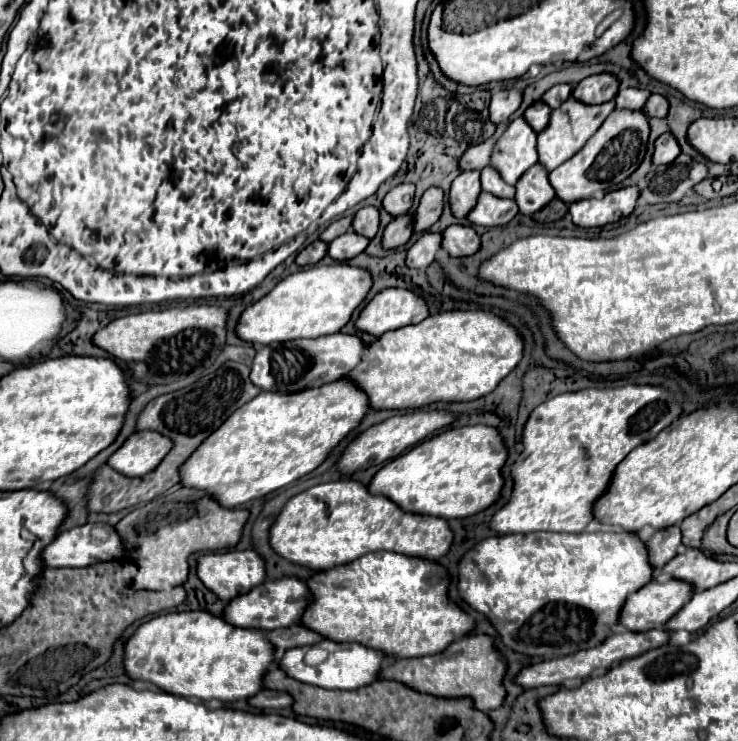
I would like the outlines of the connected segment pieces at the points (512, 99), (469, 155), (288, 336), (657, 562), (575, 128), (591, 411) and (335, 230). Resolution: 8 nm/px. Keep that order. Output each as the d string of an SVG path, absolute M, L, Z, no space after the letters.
M498 90L492 92L490 96L490 104L488 104L488 112L490 112L490 122L500 124L506 122L508 116L520 106L522 102L522 92L520 90Z
M500 124L498 126L498 130L496 130L496 134L492 136L492 138L488 138L486 142L482 142L482 144L476 144L476 146L470 146L464 154L462 154L462 158L458 160L458 166L460 166L460 170L480 170L482 166L488 166L490 164L490 154L492 154L492 142L504 132L504 128L506 128L506 124Z
M348 264L312 266L280 280L264 298L248 306L238 322L236 336L256 346L268 346L272 342L288 342L296 338L318 338L338 332L364 300L372 286L372 276L364 268Z
M666 528L666 530L658 530L648 542L646 542L646 550L650 554L650 564L654 564L656 568L662 568L678 550L682 544L682 534L680 530Z
M568 98L566 102L562 102L562 106L558 106L558 110L552 110L550 126L546 126L546 130L538 132L538 164L542 164L550 172L556 166L560 166L562 162L566 162L566 158L572 158L588 142L590 134L594 134L598 130L598 126L602 126L602 122L606 120L606 116L612 110L614 110L614 102L606 102L600 106L588 106L574 98Z
M626 384L620 388L586 388L554 396L536 406L522 432L522 450L514 462L510 476L514 480L510 500L492 516L490 528L498 534L528 534L528 532L570 532L578 534L592 520L592 504L604 494L618 462L636 446L654 438L662 428L670 426L680 416L680 402L674 392L658 386Z
M340 218L340 220L332 222L332 224L320 234L320 240L332 242L332 238L338 238L340 234L344 234L344 232L350 230L350 222L352 222L352 218Z

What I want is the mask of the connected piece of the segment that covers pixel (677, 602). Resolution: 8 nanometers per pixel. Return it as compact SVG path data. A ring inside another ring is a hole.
M656 570L648 586L642 586L642 590L626 598L626 606L622 606L622 618L618 618L618 624L632 632L648 632L652 628L660 628L690 600L690 596L692 586L688 582L676 580L669 574Z

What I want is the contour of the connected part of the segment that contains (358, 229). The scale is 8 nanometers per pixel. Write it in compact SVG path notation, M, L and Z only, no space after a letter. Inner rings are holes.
M364 206L354 214L354 226L352 230L356 234L362 234L366 238L372 238L378 234L378 210L372 206Z

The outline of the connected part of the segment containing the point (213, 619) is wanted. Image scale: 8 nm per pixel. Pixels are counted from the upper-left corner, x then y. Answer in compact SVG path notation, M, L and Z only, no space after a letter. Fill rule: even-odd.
M204 610L194 612L170 612L156 616L140 624L134 634L124 642L124 672L132 680L144 680L158 686L162 692L198 698L198 700L222 700L232 702L240 698L250 698L262 688L262 676L274 662L274 646L258 630L236 628L218 616Z

